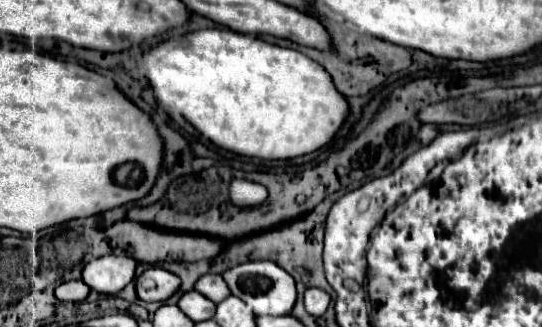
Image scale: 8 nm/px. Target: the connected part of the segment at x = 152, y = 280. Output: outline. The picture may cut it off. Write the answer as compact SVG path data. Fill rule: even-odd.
M150 267L136 279L136 293L142 301L166 301L178 287L180 279L162 267Z

